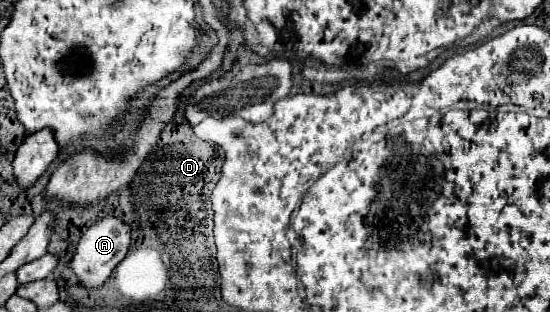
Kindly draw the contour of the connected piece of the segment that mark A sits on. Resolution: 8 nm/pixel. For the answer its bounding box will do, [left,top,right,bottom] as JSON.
[70,217,130,289]

